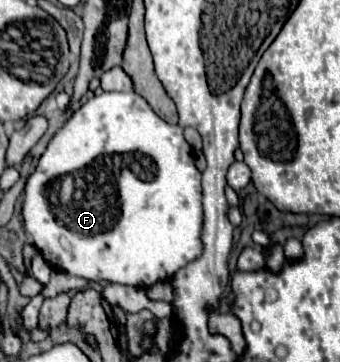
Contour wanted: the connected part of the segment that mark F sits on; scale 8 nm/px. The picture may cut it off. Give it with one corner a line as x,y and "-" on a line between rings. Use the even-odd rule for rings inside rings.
111,91
111,93
101,93
83,103
71,119
55,133
55,137
49,141
45,153
41,155
35,171
29,175
27,185
25,185
25,201
23,201
23,221
25,229
31,235
33,245
37,251
43,255
43,259
53,265
55,269
61,269
69,275
83,277
89,281
109,281
109,283
119,283
119,285
133,285
133,287
151,287
157,281
171,281
173,275
187,263
195,261
199,253
203,253
203,241
201,241
201,227
203,227
203,207
201,207
201,173
197,171
193,163
193,153
189,143
183,137
183,129
179,125
169,125
165,123
153,109
151,105
137,95
135,91
-
81,171
85,173
85,189
69,189
63,191
63,181

